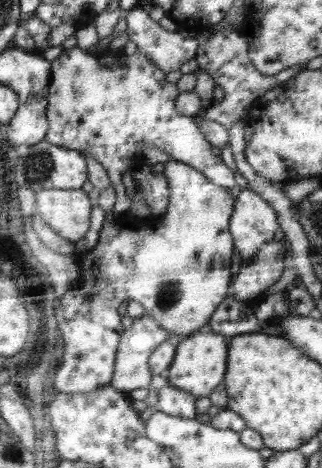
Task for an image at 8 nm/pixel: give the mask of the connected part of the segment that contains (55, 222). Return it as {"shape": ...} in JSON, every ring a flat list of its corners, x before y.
{"shape":[[82,189,35,192,36,211,60,236,77,242,90,229,90,199]]}

